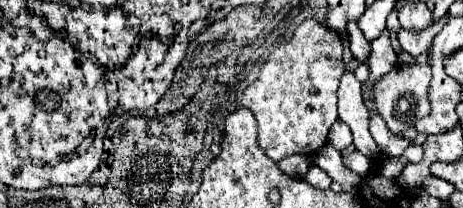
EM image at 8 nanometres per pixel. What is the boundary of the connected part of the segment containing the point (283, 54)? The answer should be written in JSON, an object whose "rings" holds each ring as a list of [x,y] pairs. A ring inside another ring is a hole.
{"rings":[[[307,19],[301,23],[293,37],[279,45],[269,59],[263,63],[255,81],[251,81],[243,93],[243,105],[255,115],[257,119],[257,143],[273,161],[281,161],[283,157],[291,157],[293,153],[313,155],[327,143],[327,133],[331,125],[337,121],[337,89],[339,79],[343,75],[343,43],[337,33],[323,27],[315,19]]]}

